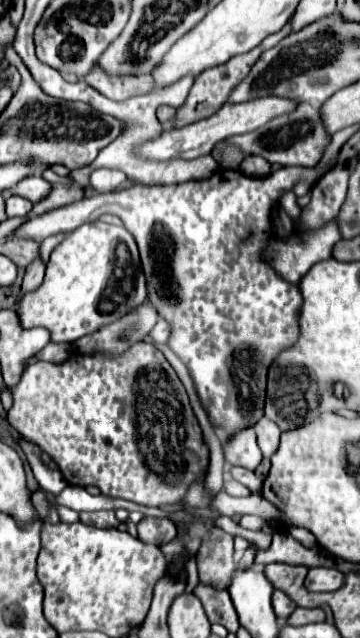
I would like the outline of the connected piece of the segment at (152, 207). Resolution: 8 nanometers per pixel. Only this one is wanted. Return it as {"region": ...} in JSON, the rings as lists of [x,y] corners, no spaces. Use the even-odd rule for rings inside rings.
{"region":[[[282,167],[264,179],[254,179],[234,169],[220,169],[204,181],[164,187],[132,185],[122,191],[84,197],[78,203],[32,217],[16,231],[16,235],[42,241],[54,233],[70,233],[84,223],[96,221],[104,213],[118,215],[138,243],[142,269],[148,281],[148,299],[158,309],[160,317],[172,325],[168,347],[188,367],[212,423],[232,435],[240,429],[252,427],[264,415],[268,367],[282,349],[298,339],[302,295],[296,285],[274,273],[274,269],[262,259],[262,249],[270,239],[270,213],[280,199],[280,193],[292,189],[304,179],[314,183],[318,175],[312,167]]]}

